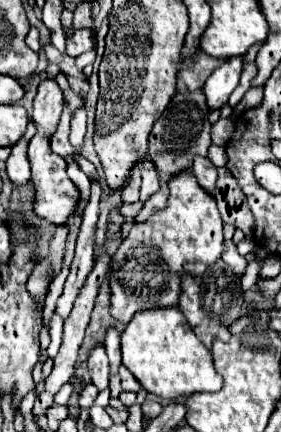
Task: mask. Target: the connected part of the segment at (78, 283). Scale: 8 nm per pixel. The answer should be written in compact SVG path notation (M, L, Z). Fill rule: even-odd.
M91 178L91 198L89 198L81 228L79 228L79 236L75 244L75 258L69 268L65 290L61 298L57 300L57 312L63 318L69 316L73 302L95 262L95 230L97 230L97 220L99 220L99 200L101 198L103 198L103 188L97 178Z

